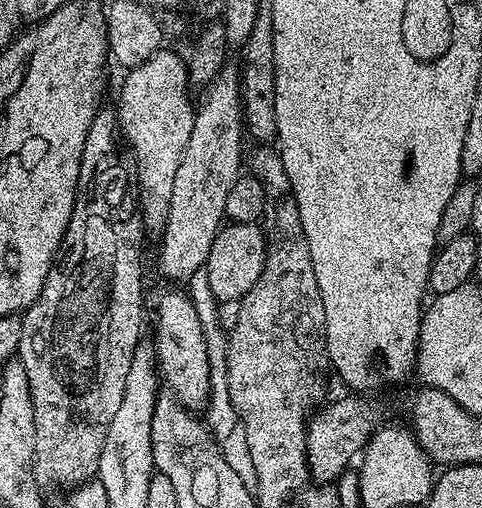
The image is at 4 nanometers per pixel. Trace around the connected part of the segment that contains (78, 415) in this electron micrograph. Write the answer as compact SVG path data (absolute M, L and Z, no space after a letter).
M107 106L100 107L81 150L75 205L63 235L62 249L51 265L41 294L21 316L23 325L17 359L25 366L25 374L29 374L33 422L37 426L35 480L43 490L70 490L98 473L105 434L109 422L113 422L113 414L121 407L129 362L133 362L135 348L141 343L143 268L139 265L139 239L145 232L136 215L132 169L128 165L126 168L119 157L120 136L116 113L112 109L110 112Z

